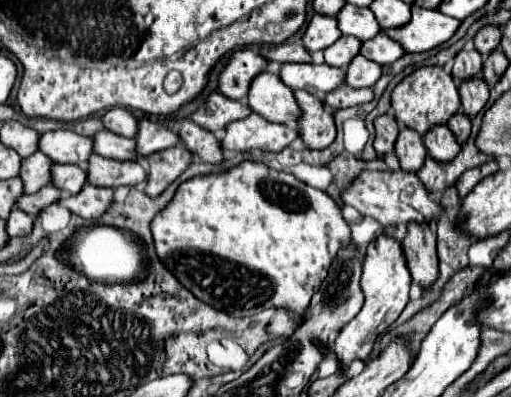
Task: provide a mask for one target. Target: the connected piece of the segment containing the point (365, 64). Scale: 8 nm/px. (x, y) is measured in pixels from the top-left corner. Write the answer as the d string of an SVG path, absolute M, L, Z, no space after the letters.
M358 54L346 66L346 86L352 86L352 88L374 86L374 82L380 78L380 74L382 74L380 64L376 64L376 62Z

